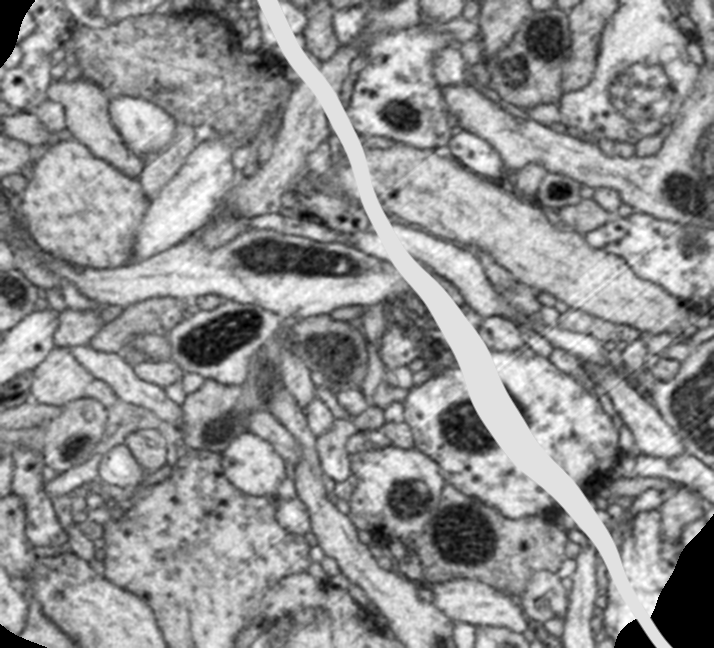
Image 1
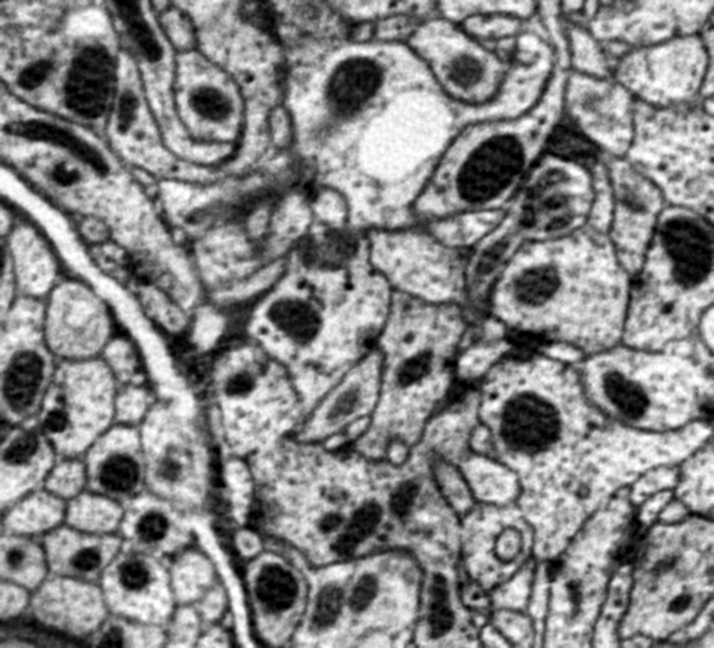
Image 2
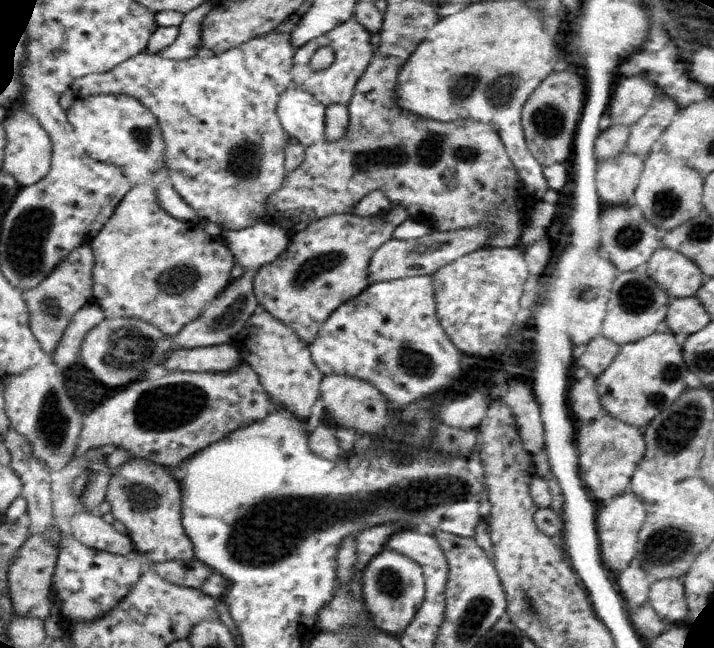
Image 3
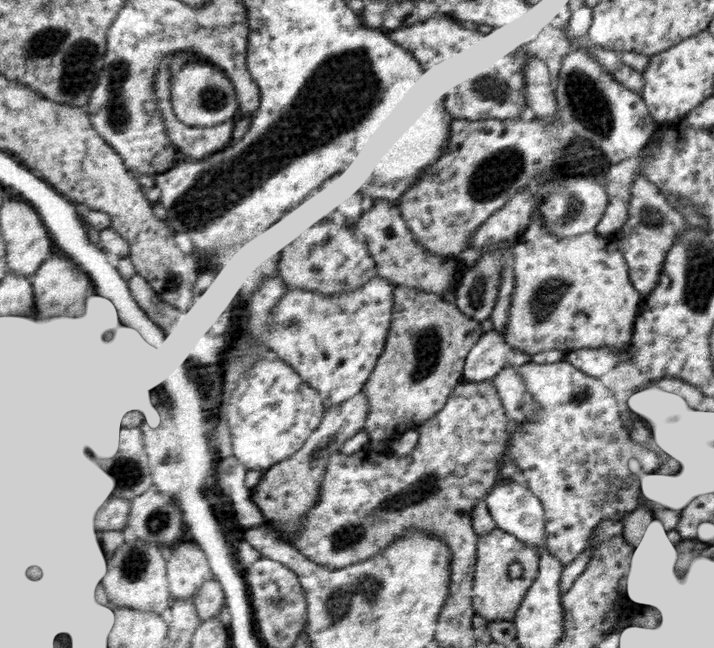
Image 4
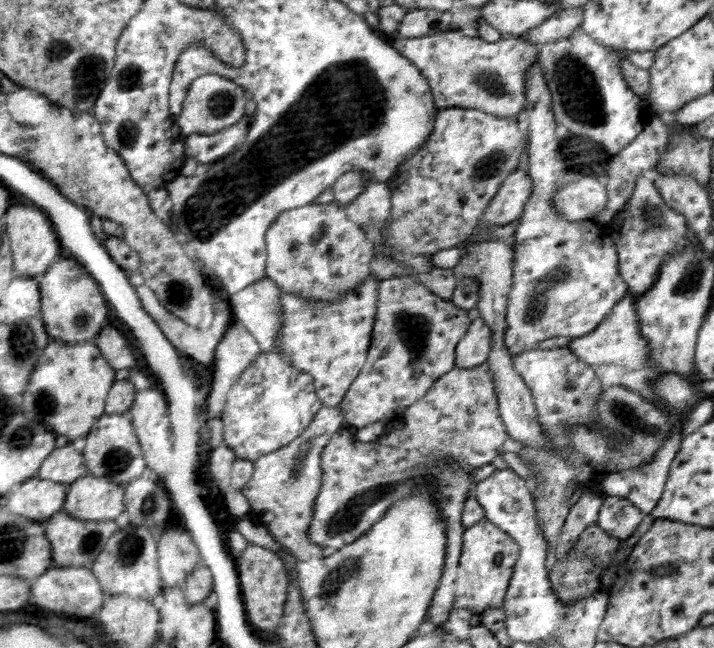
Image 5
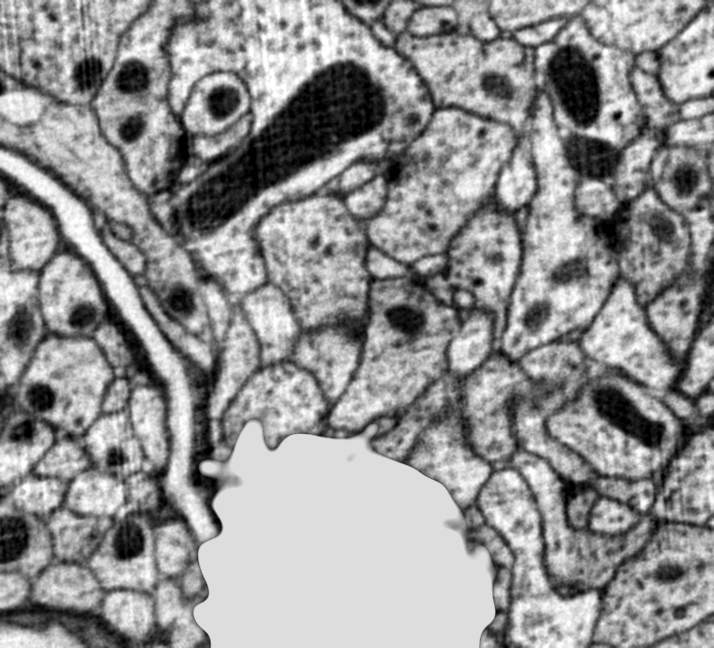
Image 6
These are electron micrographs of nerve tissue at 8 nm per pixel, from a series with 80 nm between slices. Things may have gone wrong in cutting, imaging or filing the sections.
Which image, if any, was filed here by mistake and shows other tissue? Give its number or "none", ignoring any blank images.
1

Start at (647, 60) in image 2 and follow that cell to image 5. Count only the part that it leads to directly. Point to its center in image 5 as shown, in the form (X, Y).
(682, 72)

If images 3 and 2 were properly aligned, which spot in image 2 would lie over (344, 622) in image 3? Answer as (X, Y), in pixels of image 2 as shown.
(239, 50)

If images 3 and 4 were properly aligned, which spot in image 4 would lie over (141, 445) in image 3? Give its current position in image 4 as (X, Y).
(506, 129)

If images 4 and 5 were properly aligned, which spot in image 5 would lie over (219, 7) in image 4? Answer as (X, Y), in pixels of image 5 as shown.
(224, 13)

